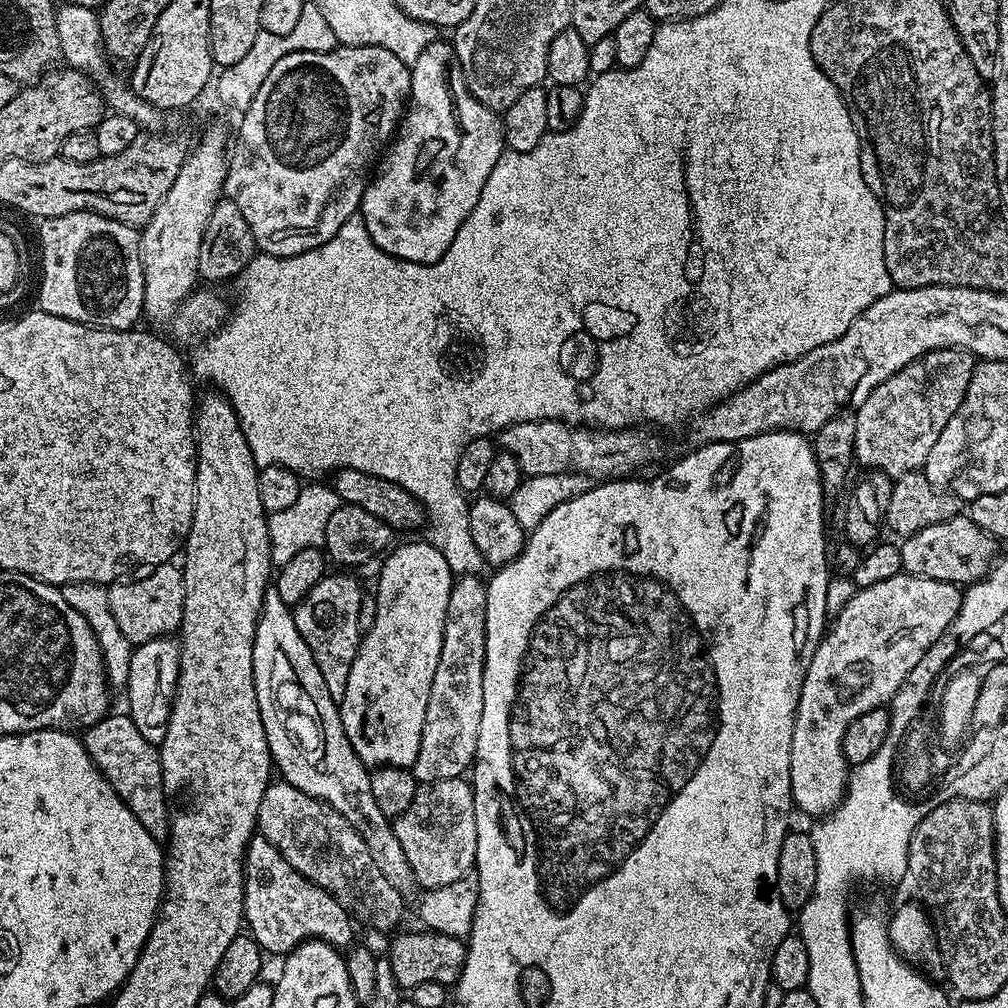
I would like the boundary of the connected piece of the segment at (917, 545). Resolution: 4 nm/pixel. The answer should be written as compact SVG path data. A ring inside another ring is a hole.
M968 514L926 526L926 530L918 530L918 534L903 537L899 545L902 569L909 576L934 578L938 582L950 582L957 586L967 586L984 579L990 565L997 559L996 548L996 539L983 532Z

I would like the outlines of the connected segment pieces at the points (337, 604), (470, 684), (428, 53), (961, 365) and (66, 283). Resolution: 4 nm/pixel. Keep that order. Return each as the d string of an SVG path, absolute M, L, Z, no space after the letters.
M326 574L294 608L298 634L302 634L306 646L310 646L310 654L314 654L318 670L322 670L322 682L326 682L330 698L337 702L346 694L346 678L350 678L350 666L356 657L362 635L358 628L358 614L366 592L360 586L361 581L355 575Z
M464 576L455 581L450 594L450 606L446 606L446 626L442 634L442 658L438 658L438 670L434 670L434 686L430 686L430 702L426 706L426 722L422 726L422 746L418 746L418 758L412 763L412 777L420 784L442 782L446 778L463 777L472 767L478 750L478 726L482 726L482 674L486 662L486 594L488 593L485 581L476 576Z
M438 38L430 46L426 46L426 50L422 50L422 54L418 54L418 62L414 62L410 67L412 69L412 90L406 105L406 115L403 117L402 127L398 132L400 140L391 141L390 147L383 153L385 156L384 161L380 164L380 169L378 169L378 164L374 175L367 181L364 197L360 200L358 215L376 247L381 248L384 253L398 258L405 264L433 264L443 258L446 250L450 250L450 242L454 242L454 234L458 234L462 222L466 222L466 218L470 218L470 210L474 210L474 206L478 206L478 198L482 198L482 186L486 186L486 178L490 178L490 170L494 170L498 158L506 151L504 122L497 113L482 106L482 102L478 102L478 98L474 98L474 94L470 94L464 76L460 72L456 50L447 39Z
M938 348L886 378L886 382L878 385L870 398L855 409L855 463L877 468L888 478L921 471L926 458L930 458L930 450L934 450L934 442L938 442L938 434L942 434L946 422L954 418L976 365L971 352Z
M71 212L61 216L49 216L41 219L40 224L40 248L44 251L44 273L40 276L40 304L39 311L49 312L55 316L61 316L67 320L73 320L79 324L90 324L93 328L122 328L131 329L136 319L141 319L144 310L144 275L142 274L142 262L140 261L140 232L108 216L97 212Z

